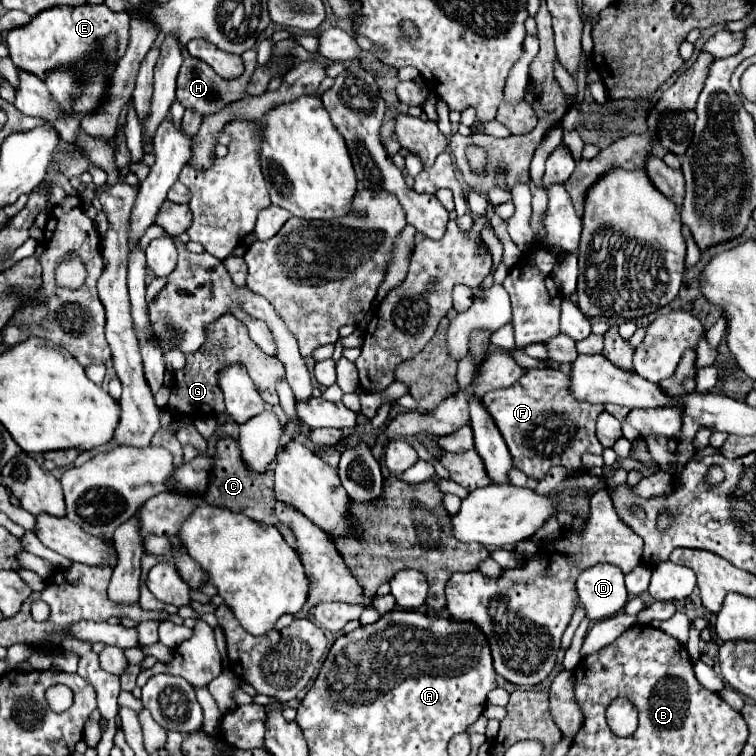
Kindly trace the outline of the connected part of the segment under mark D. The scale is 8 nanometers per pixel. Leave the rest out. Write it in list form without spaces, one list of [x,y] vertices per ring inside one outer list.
[[[594,565],[580,573],[578,581],[580,607],[586,609],[590,621],[616,615],[628,601],[624,573],[616,565]]]

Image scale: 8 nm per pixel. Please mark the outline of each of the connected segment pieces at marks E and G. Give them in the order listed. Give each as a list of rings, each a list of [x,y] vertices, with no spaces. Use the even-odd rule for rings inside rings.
[[[80,5],[80,7],[52,7],[46,9],[42,13],[38,13],[30,25],[26,27],[18,27],[12,29],[6,37],[8,49],[10,49],[10,59],[22,69],[28,71],[32,75],[36,75],[38,79],[44,81],[44,75],[48,75],[48,71],[56,71],[56,69],[74,69],[80,75],[84,75],[84,79],[88,79],[90,83],[84,83],[84,91],[80,91],[80,95],[76,95],[76,113],[80,115],[88,115],[88,111],[92,111],[92,107],[96,107],[96,103],[100,103],[100,99],[104,99],[104,91],[108,91],[108,79],[114,71],[114,67],[98,67],[98,65],[88,65],[88,55],[94,53],[102,53],[100,51],[100,43],[104,43],[104,39],[110,33],[118,35],[116,41],[116,63],[118,59],[124,55],[126,47],[128,47],[128,25],[130,25],[130,15],[128,13],[116,13],[110,11],[106,5]]]
[[[224,313],[220,319],[216,319],[216,323],[212,323],[212,327],[208,327],[208,339],[204,339],[204,347],[200,347],[200,351],[196,351],[196,355],[186,355],[186,365],[182,369],[182,375],[180,375],[180,379],[174,379],[170,401],[160,413],[160,425],[162,427],[152,437],[154,447],[160,447],[160,445],[166,447],[174,455],[176,463],[182,461],[182,445],[176,439],[176,435],[172,433],[172,423],[174,423],[176,415],[224,413],[222,389],[220,389],[220,383],[218,383],[218,373],[224,367],[232,365],[232,363],[240,363],[240,365],[246,367],[250,379],[256,385],[256,391],[260,393],[260,397],[268,405],[278,405],[276,383],[286,377],[282,363],[276,357],[266,355],[258,345],[254,345],[254,341],[248,337],[248,329],[246,329],[246,325],[242,321],[238,321],[234,315]]]

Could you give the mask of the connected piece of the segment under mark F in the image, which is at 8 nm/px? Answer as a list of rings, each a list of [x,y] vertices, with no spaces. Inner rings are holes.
[[[528,369],[512,387],[488,391],[482,403],[494,417],[510,449],[514,467],[530,479],[544,479],[554,465],[562,465],[568,471],[568,477],[576,477],[584,473],[584,453],[602,455],[604,451],[594,435],[594,425],[604,411],[604,405],[590,405],[572,399],[572,393],[568,391],[568,375],[560,369]],[[544,425],[550,425],[550,431]]]

